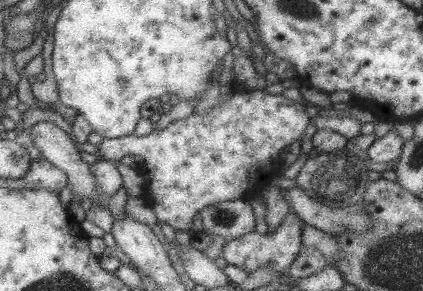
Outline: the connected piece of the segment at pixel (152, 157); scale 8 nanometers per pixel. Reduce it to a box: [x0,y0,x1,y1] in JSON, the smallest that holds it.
[98,86,311,235]

